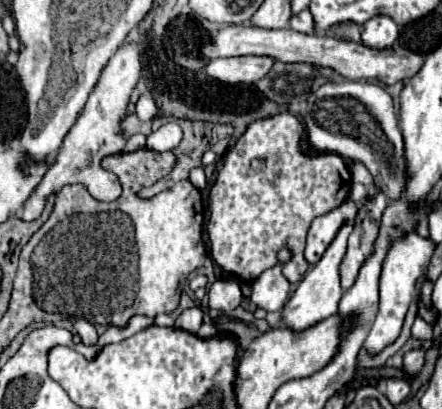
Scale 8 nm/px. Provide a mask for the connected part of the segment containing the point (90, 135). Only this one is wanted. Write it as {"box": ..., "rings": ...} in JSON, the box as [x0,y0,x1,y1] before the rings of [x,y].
{"box":[20,45,140,221],"rings":[[[136,45],[120,47],[116,51],[116,55],[108,61],[106,69],[102,71],[100,81],[98,81],[96,89],[90,93],[90,99],[88,99],[86,107],[82,109],[76,125],[68,131],[54,165],[50,165],[44,179],[40,181],[36,191],[30,195],[30,199],[26,201],[24,211],[20,215],[22,219],[32,221],[32,219],[40,217],[46,197],[50,193],[58,191],[66,183],[86,185],[88,193],[98,201],[114,201],[120,197],[122,187],[120,187],[118,177],[110,171],[104,171],[100,167],[100,161],[108,155],[120,153],[126,145],[126,137],[122,135],[122,117],[126,113],[126,107],[130,103],[130,95],[132,95],[138,79],[140,79],[140,55],[138,55]]]}

